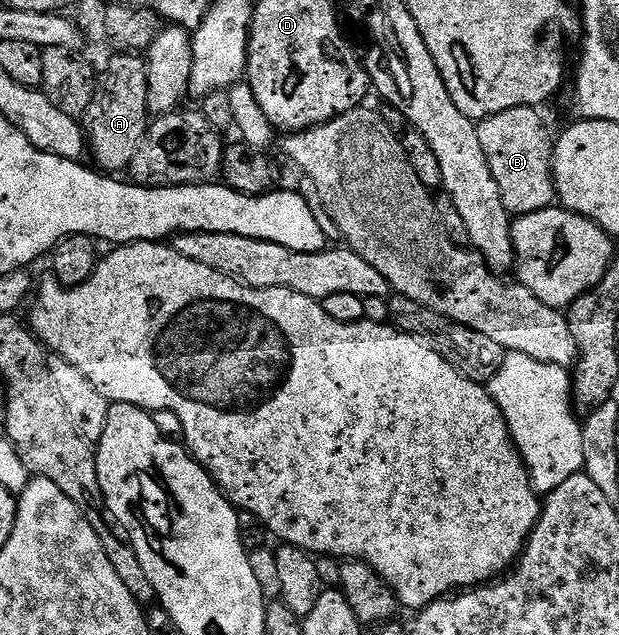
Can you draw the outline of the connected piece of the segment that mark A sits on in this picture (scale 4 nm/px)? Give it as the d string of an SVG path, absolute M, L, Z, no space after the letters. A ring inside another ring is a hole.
M117 53L105 65L105 70L96 74L93 82L93 98L91 99L91 107L87 107L83 118L83 132L87 138L87 153L91 158L93 156L92 164L96 166L100 172L106 175L121 175L126 172L131 163L131 159L135 159L135 151L139 151L139 143L143 143L143 135L149 130L151 124L151 114L147 107L147 67L145 66L146 58L141 55L134 55L132 53Z

